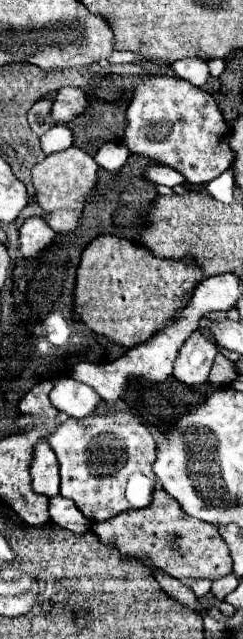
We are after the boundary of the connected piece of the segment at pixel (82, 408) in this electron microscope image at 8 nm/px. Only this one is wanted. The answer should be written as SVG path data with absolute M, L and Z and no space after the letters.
M59 379L51 391L51 403L55 409L65 411L69 417L87 417L103 405L103 399L85 383Z

